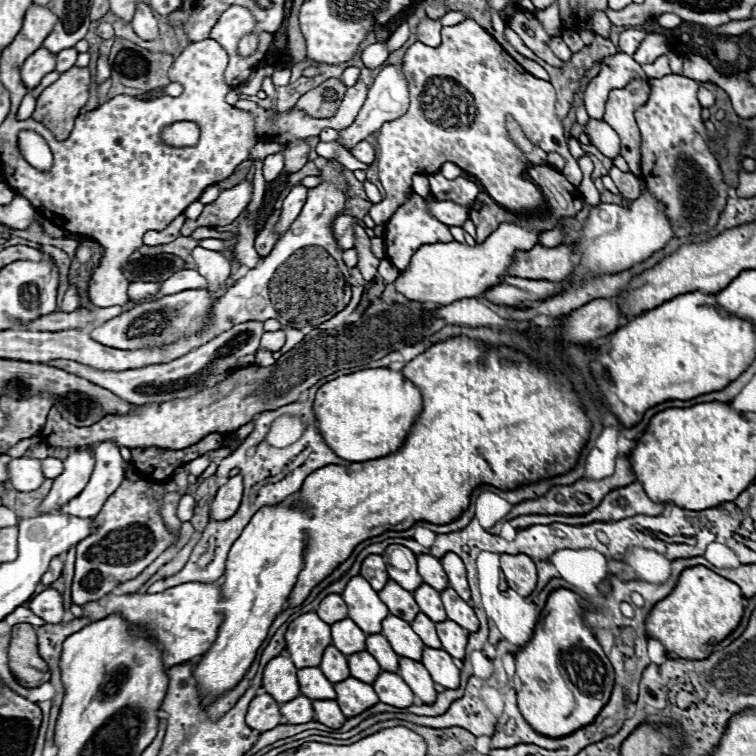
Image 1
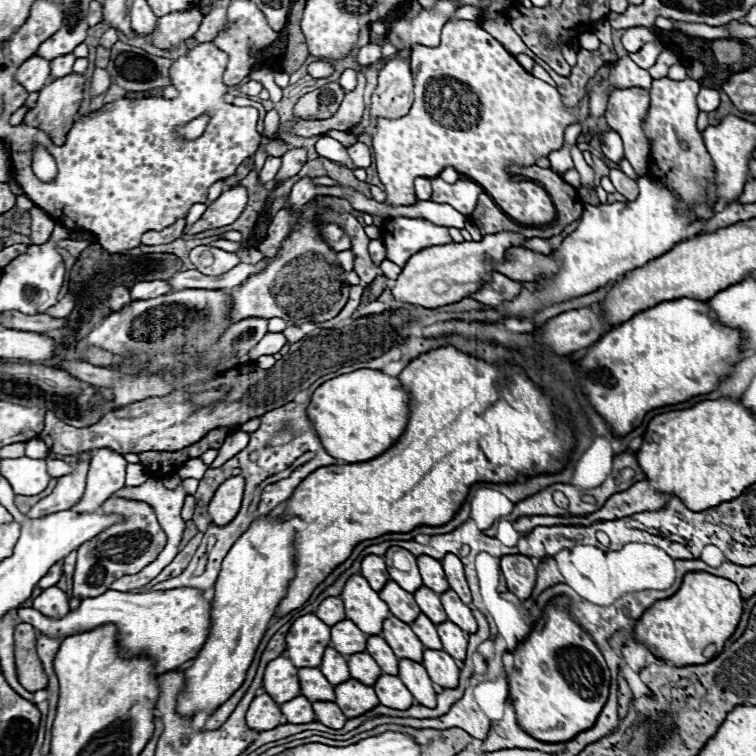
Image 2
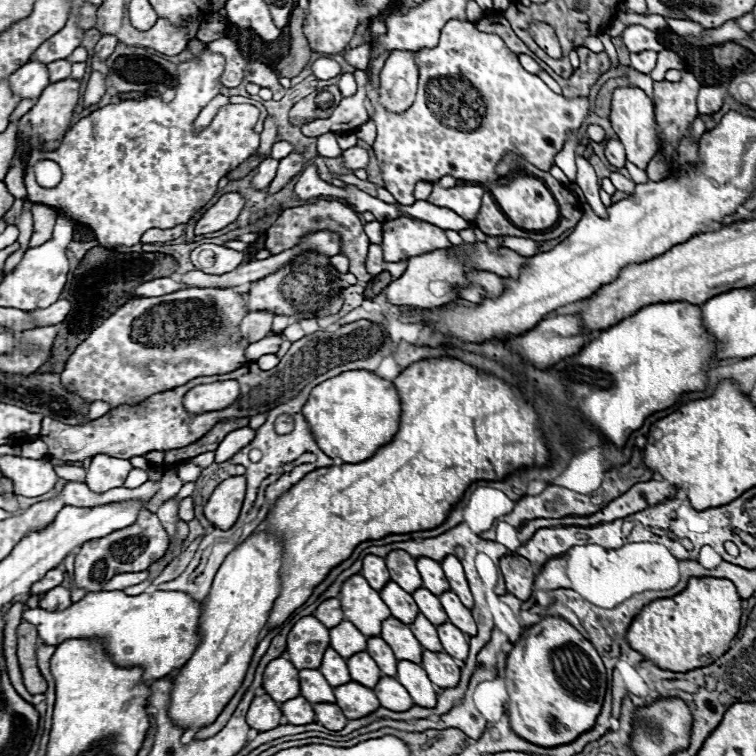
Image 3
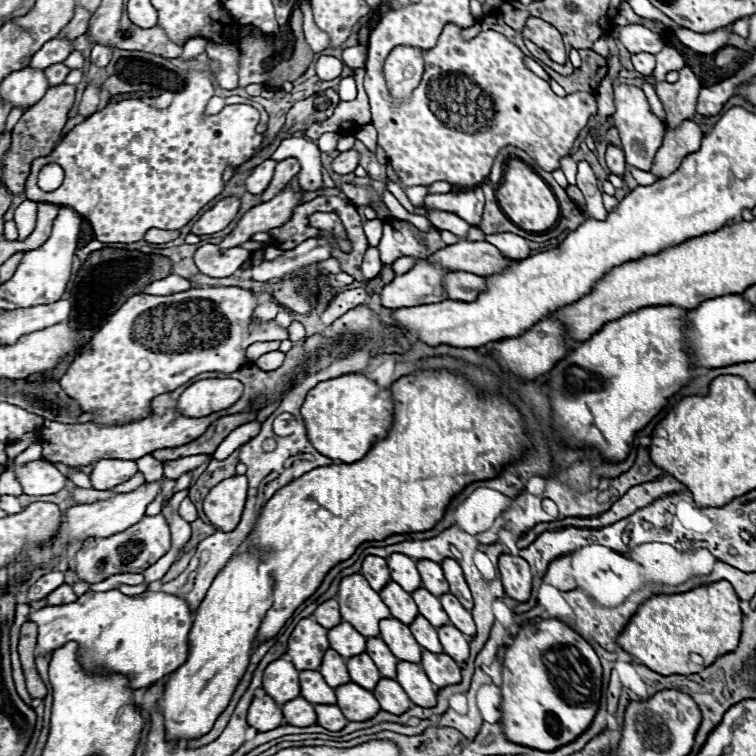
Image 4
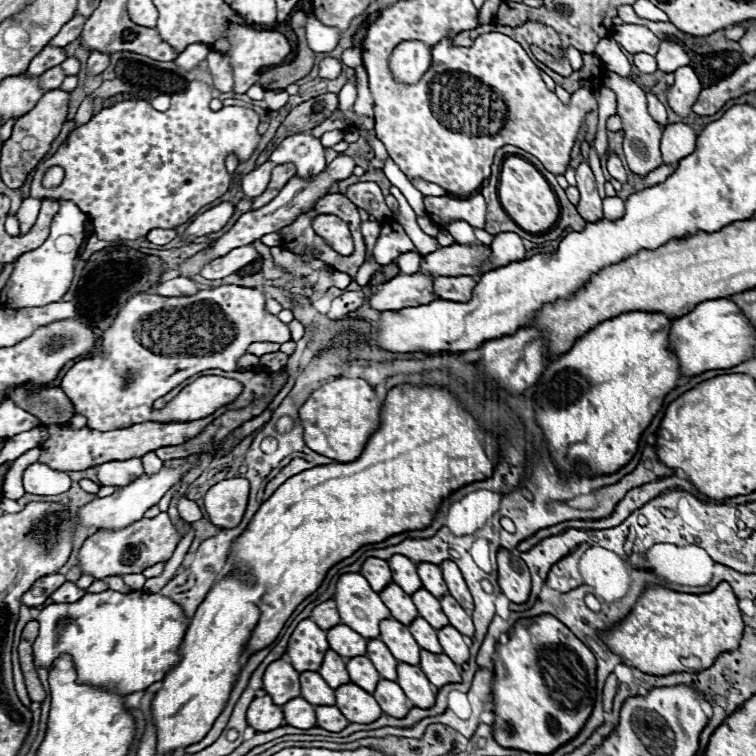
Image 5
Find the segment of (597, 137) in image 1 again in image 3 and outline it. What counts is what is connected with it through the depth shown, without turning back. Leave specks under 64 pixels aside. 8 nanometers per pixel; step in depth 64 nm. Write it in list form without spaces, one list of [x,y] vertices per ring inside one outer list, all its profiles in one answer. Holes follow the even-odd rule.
[[[608,140],[606,142],[606,160],[614,166],[614,168],[624,168],[624,146],[620,140]]]

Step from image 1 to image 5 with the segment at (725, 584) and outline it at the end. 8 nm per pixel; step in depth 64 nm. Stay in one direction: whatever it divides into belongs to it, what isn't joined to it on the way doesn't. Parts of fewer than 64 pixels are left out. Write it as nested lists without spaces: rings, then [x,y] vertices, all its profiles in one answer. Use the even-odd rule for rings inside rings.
[[[720,582],[716,590],[708,594],[684,594],[658,584],[648,586],[646,592],[638,596],[638,604],[634,604],[630,616],[600,636],[602,642],[620,656],[622,664],[652,676],[666,676],[670,672],[700,672],[702,668],[710,668],[722,652],[738,648],[742,632],[744,622],[738,598],[728,582]],[[686,658],[696,658],[698,666],[688,668],[684,664]]]

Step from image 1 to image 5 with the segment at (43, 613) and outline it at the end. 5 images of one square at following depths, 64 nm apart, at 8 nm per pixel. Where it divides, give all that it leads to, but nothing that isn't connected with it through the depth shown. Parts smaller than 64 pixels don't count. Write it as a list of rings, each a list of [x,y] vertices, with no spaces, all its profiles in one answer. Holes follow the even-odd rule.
[[[66,582],[66,584],[62,584],[62,586],[52,594],[52,600],[54,600],[56,604],[74,602],[74,600],[80,600],[84,594],[86,594],[86,590],[78,588],[76,582]]]

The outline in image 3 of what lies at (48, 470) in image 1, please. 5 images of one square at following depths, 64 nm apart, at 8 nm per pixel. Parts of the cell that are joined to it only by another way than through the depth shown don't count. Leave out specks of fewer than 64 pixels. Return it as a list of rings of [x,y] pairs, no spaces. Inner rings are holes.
[[[64,464],[64,466],[56,466],[56,472],[60,478],[64,480],[78,480],[78,482],[84,482],[86,480],[86,470],[80,468],[80,466],[70,466],[70,464]]]

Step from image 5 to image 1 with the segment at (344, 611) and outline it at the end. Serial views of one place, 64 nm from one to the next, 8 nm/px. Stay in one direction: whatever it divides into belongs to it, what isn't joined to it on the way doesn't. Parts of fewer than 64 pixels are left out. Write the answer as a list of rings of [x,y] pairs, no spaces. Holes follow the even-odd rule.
[[[354,576],[346,584],[342,598],[348,604],[350,620],[354,620],[366,634],[380,634],[380,624],[390,612],[386,604],[382,604],[382,600],[378,598],[376,590],[372,590],[372,586],[362,576]]]

